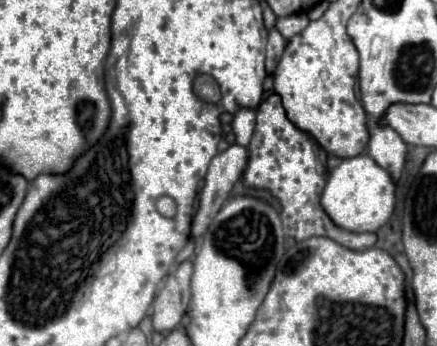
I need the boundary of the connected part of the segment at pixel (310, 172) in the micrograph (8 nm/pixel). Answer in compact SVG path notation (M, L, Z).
M271 94L267 100L261 102L257 108L257 126L255 134L249 144L249 164L245 168L245 186L251 188L267 188L273 192L273 196L281 202L283 212L283 230L287 236L299 240L307 240L311 236L325 236L349 250L367 250L375 244L375 234L353 234L347 230L341 230L331 222L331 218L323 212L319 204L321 190L325 186L325 174L319 172L319 146L315 140L307 134L297 130L285 116L285 110L281 106L281 98L277 94Z

